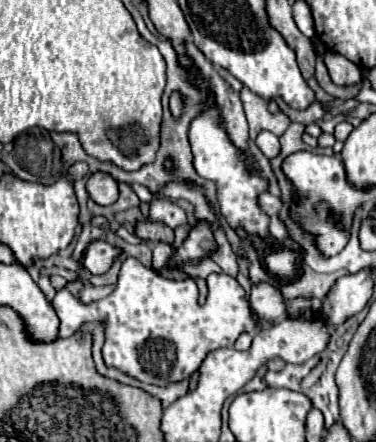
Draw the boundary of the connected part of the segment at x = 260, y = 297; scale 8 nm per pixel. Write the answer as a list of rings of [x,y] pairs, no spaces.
[[[258,282],[252,286],[250,304],[256,310],[256,314],[266,322],[278,322],[286,318],[284,296],[278,286],[272,286],[268,282]]]

